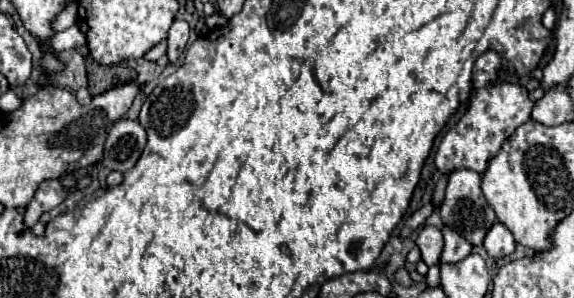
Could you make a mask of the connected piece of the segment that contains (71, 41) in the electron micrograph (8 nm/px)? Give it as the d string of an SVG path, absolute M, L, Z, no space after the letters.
M70 26L62 32L58 32L52 40L50 40L54 52L62 52L62 50L68 50L68 48L80 48L86 44L86 36L80 32L78 26Z

